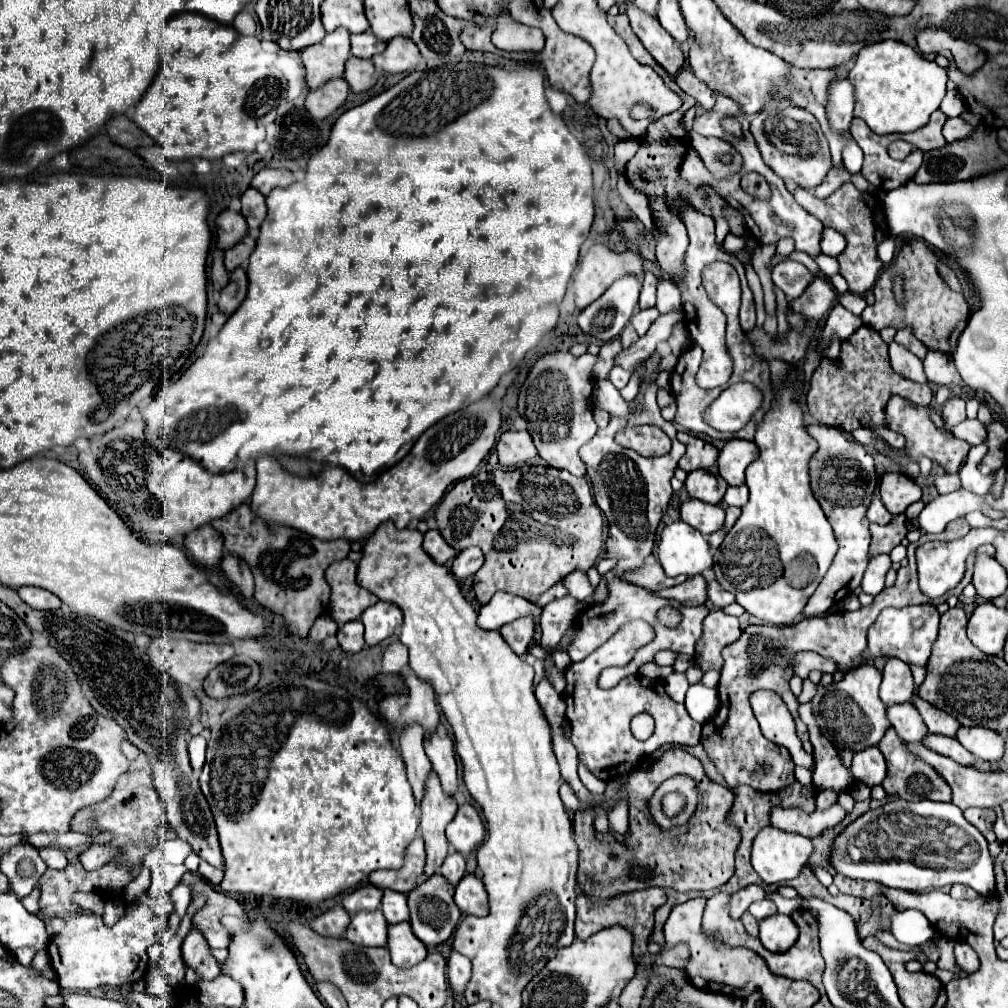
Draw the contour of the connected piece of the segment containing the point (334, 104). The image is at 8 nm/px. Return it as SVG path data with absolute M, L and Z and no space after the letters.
M332 78L322 88L310 90L306 96L306 110L314 118L330 116L348 96L348 82L344 78Z

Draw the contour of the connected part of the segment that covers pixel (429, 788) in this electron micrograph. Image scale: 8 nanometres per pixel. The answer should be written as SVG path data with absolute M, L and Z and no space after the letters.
M432 770L426 778L424 786L424 798L420 804L422 816L420 816L420 834L426 842L426 868L424 874L432 876L440 870L444 858L448 856L448 840L444 836L446 824L454 818L458 808L456 798L446 794L442 790L442 784Z

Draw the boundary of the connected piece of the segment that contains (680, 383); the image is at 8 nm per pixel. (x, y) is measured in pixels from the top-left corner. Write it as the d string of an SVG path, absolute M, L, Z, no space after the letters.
M692 346L680 356L678 366L670 376L672 394L674 394L676 406L678 406L674 420L676 420L676 424L680 424L690 434L720 438L720 432L714 430L712 426L708 426L702 416L704 416L704 410L718 398L718 394L724 388L702 390L696 384L694 378L696 378L696 372L700 368L700 362L702 362L702 348Z

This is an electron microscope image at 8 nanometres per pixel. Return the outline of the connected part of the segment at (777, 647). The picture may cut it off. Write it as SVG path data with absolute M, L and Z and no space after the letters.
M925 534L918 542L909 543L907 546L908 564L897 571L897 578L892 588L884 588L878 596L874 596L874 602L870 606L864 606L856 612L836 612L830 616L822 618L804 618L794 626L748 626L742 636L726 646L722 650L724 666L722 666L722 678L718 684L720 698L726 702L728 710L718 710L714 718L710 718L702 726L702 736L700 744L704 746L706 754L718 768L718 772L724 776L726 784L730 790L736 790L742 784L752 786L758 792L778 792L796 782L794 778L794 763L784 747L775 745L767 740L759 729L753 710L750 705L750 694L756 690L772 690L776 692L788 706L790 714L794 716L796 722L796 734L800 740L808 740L808 728L806 724L798 718L798 701L796 696L792 696L788 680L792 678L792 660L796 652L802 650L818 650L820 656L832 658L842 672L848 672L852 668L858 668L860 664L866 662L866 634L868 628L876 622L878 614L886 606L914 606L914 604L934 604L938 606L947 601L950 596L959 596L963 589L972 581L972 570L974 558L979 553L987 553L994 556L995 548L992 545L983 545L974 553L971 553L966 560L966 572L963 579L952 590L944 596L938 598L928 598L918 585L918 573L916 563L916 549L927 541L937 539L934 535Z

